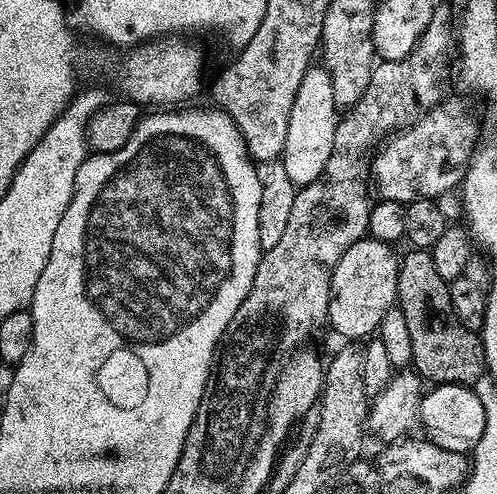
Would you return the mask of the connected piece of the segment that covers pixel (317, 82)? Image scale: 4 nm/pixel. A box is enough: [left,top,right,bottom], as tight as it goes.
[279,67,339,185]

